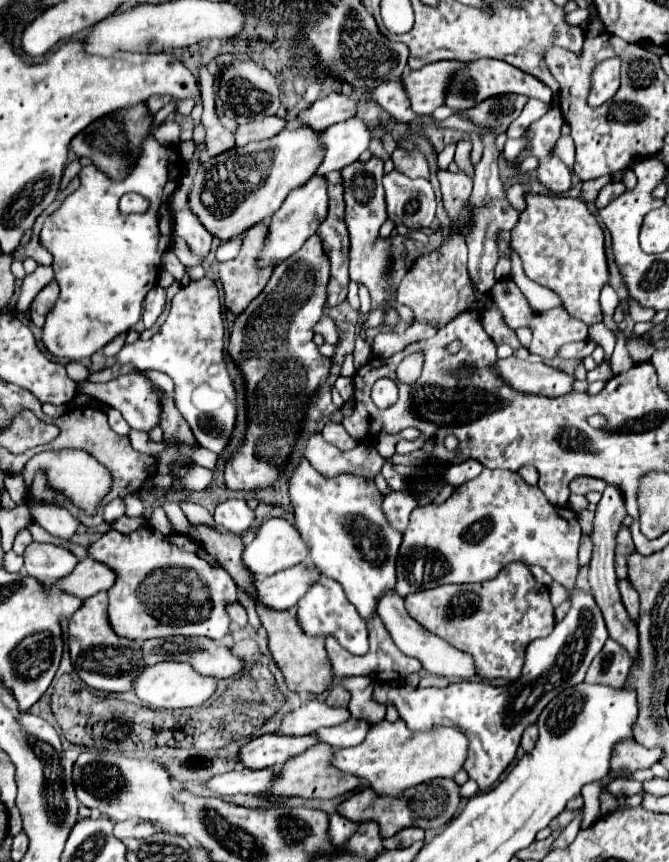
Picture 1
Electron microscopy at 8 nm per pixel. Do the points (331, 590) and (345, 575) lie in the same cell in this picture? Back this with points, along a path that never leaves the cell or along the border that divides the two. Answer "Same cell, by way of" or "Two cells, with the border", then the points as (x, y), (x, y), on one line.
Two cells, with the border (308, 561), (315, 563), (328, 577), (334, 578), (342, 585), (348, 601), (358, 610), (359, 616), (367, 622)

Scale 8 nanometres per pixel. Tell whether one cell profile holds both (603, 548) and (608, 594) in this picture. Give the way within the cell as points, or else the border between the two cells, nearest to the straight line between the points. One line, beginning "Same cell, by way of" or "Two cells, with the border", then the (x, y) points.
Same cell, by way of (602, 581)

